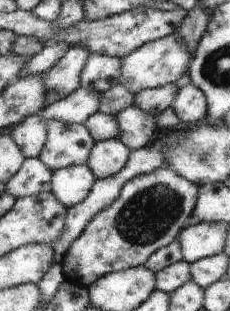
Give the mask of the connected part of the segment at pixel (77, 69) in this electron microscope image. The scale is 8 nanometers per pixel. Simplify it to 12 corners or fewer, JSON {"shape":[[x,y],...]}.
{"shape":[[72,46],[46,74],[47,107],[82,87],[91,56]]}

